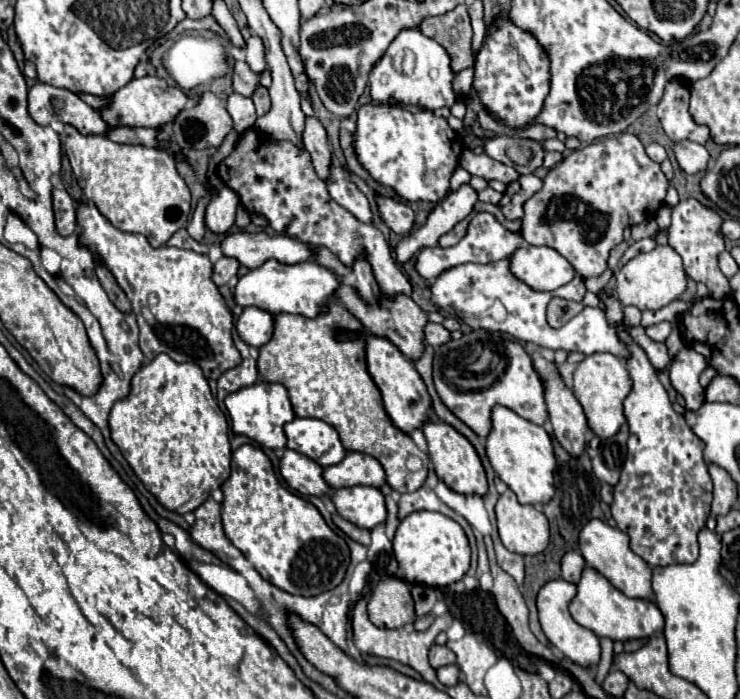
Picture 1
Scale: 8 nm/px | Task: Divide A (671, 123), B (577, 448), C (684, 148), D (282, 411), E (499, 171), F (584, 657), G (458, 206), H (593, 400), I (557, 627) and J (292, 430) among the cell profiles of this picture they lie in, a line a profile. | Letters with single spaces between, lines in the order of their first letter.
A
B
C
D
E
F I
G
H
J

